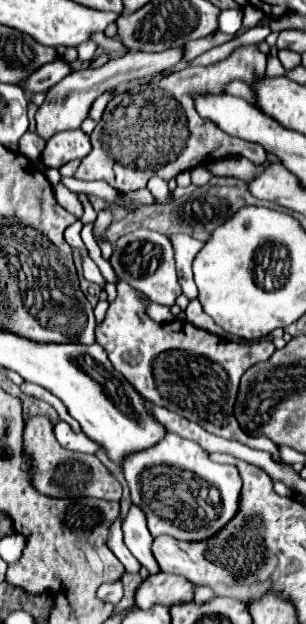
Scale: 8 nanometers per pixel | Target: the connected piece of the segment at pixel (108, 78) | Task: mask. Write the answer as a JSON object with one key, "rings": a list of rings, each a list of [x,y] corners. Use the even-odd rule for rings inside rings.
{"rings":[[[176,47],[176,49],[168,49],[162,53],[144,53],[144,51],[130,51],[124,57],[118,59],[110,59],[104,67],[100,69],[80,69],[70,73],[68,77],[64,77],[60,83],[56,83],[48,93],[46,93],[46,101],[44,105],[38,109],[36,113],[36,133],[48,141],[52,135],[60,133],[60,131],[72,131],[76,127],[82,125],[82,121],[88,117],[88,111],[92,107],[92,103],[98,99],[98,95],[102,95],[108,89],[114,89],[122,83],[128,81],[136,81],[140,77],[164,71],[172,65],[176,65],[180,59],[184,57],[184,47]]]}

